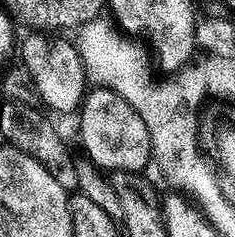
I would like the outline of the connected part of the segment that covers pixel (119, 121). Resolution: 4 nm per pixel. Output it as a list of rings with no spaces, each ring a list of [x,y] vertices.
[[[95,87],[84,96],[78,110],[79,137],[83,140],[86,160],[92,161],[103,171],[139,173],[152,164],[151,140],[145,127],[145,119],[117,91]]]

